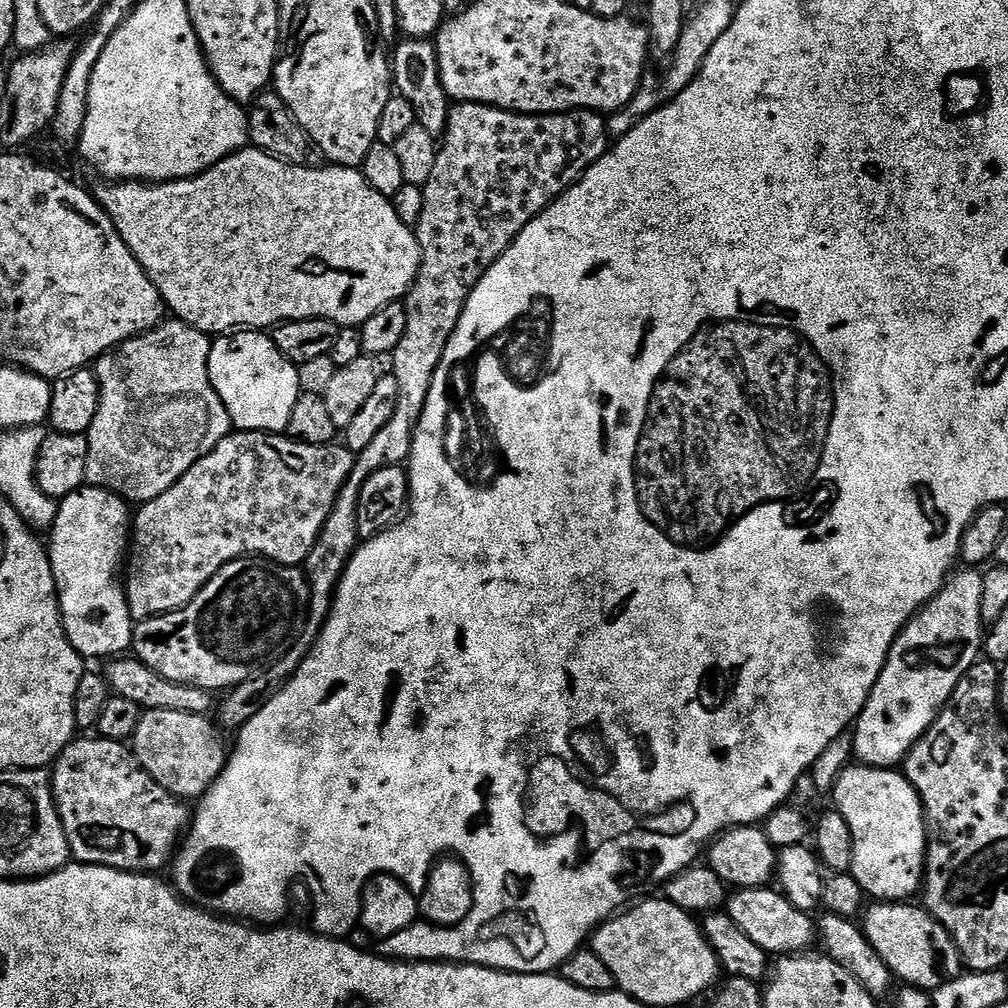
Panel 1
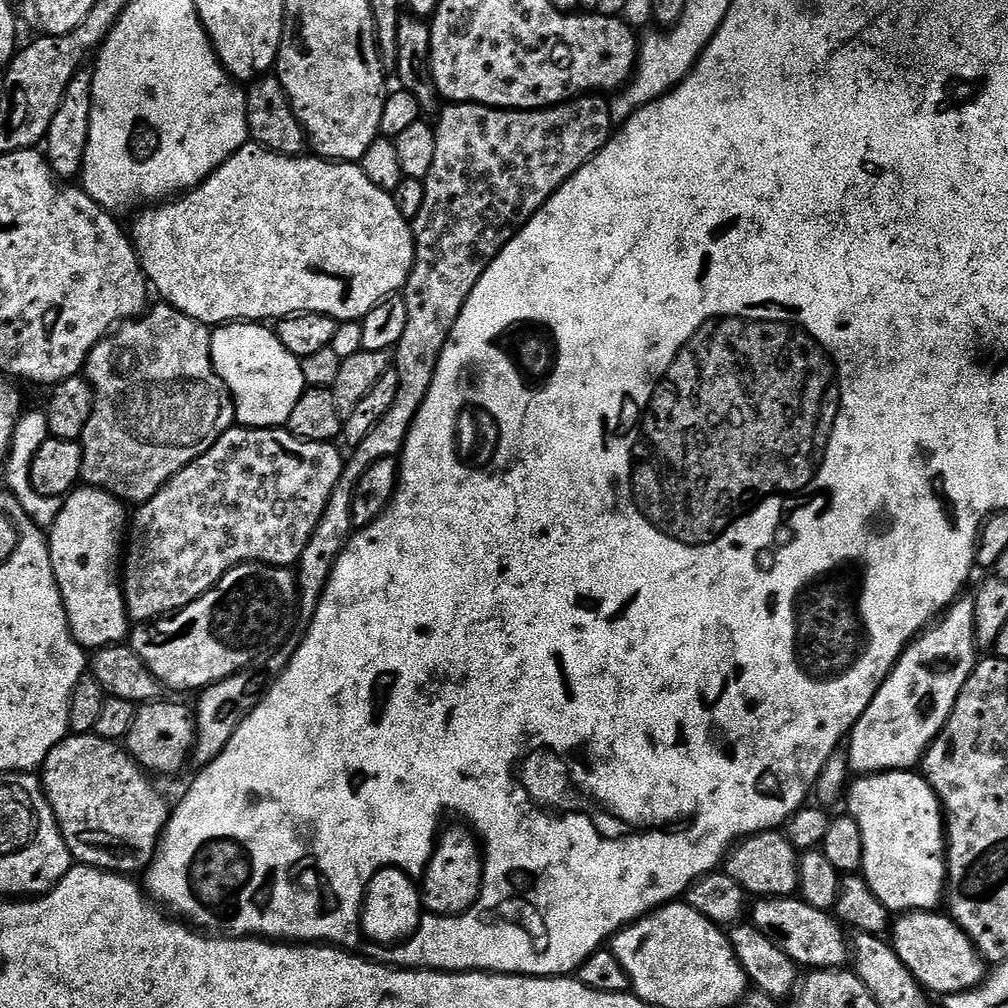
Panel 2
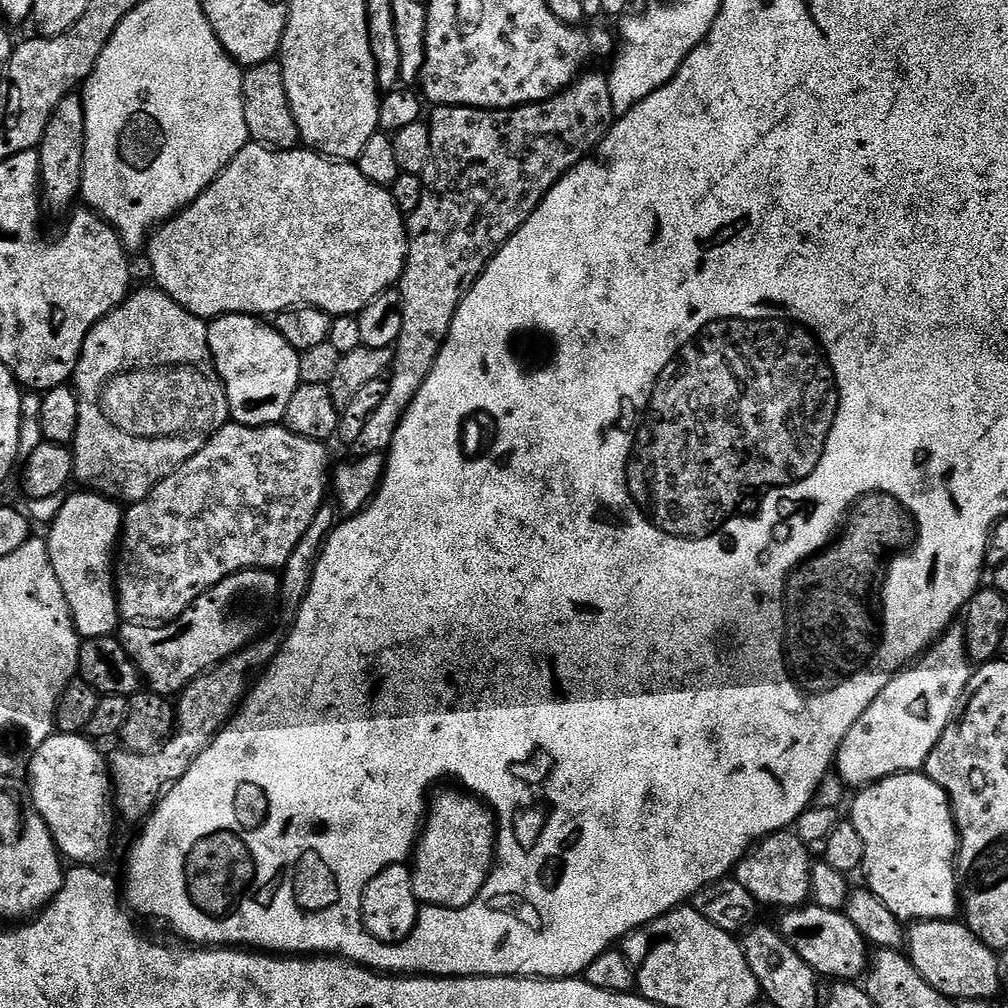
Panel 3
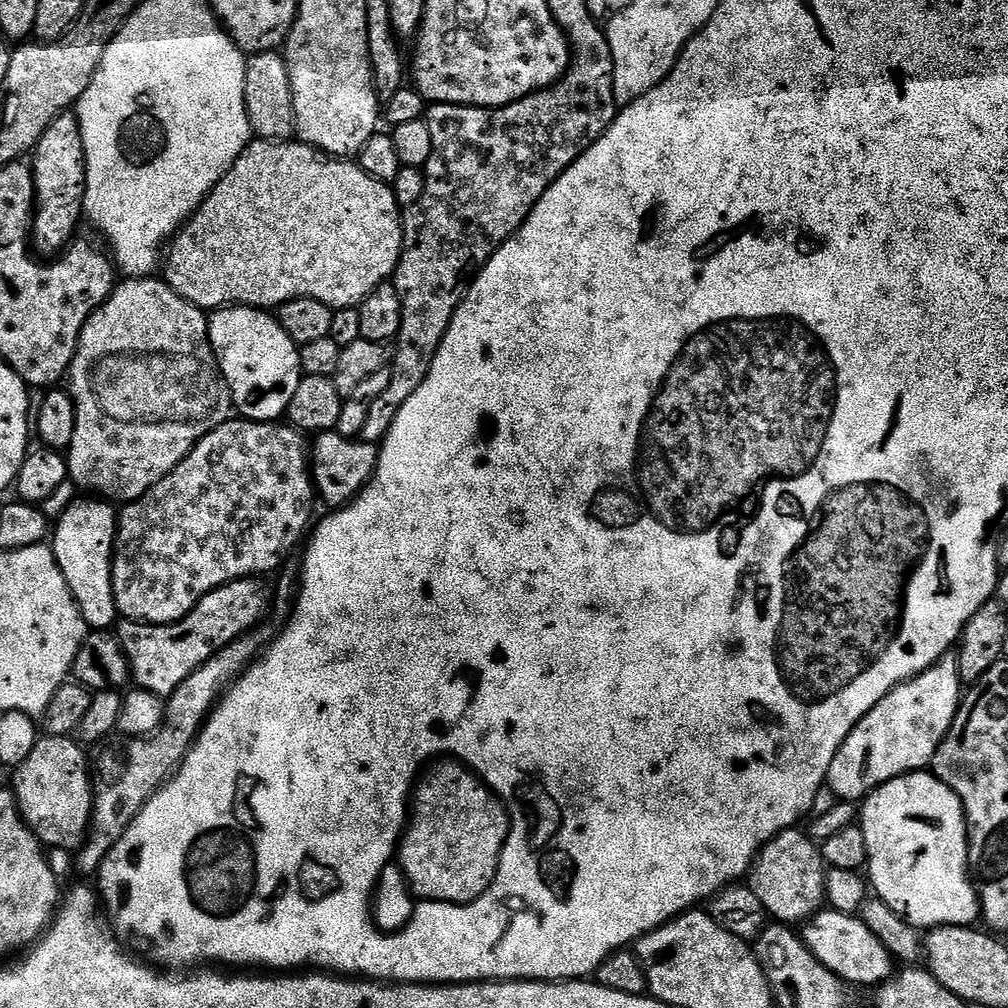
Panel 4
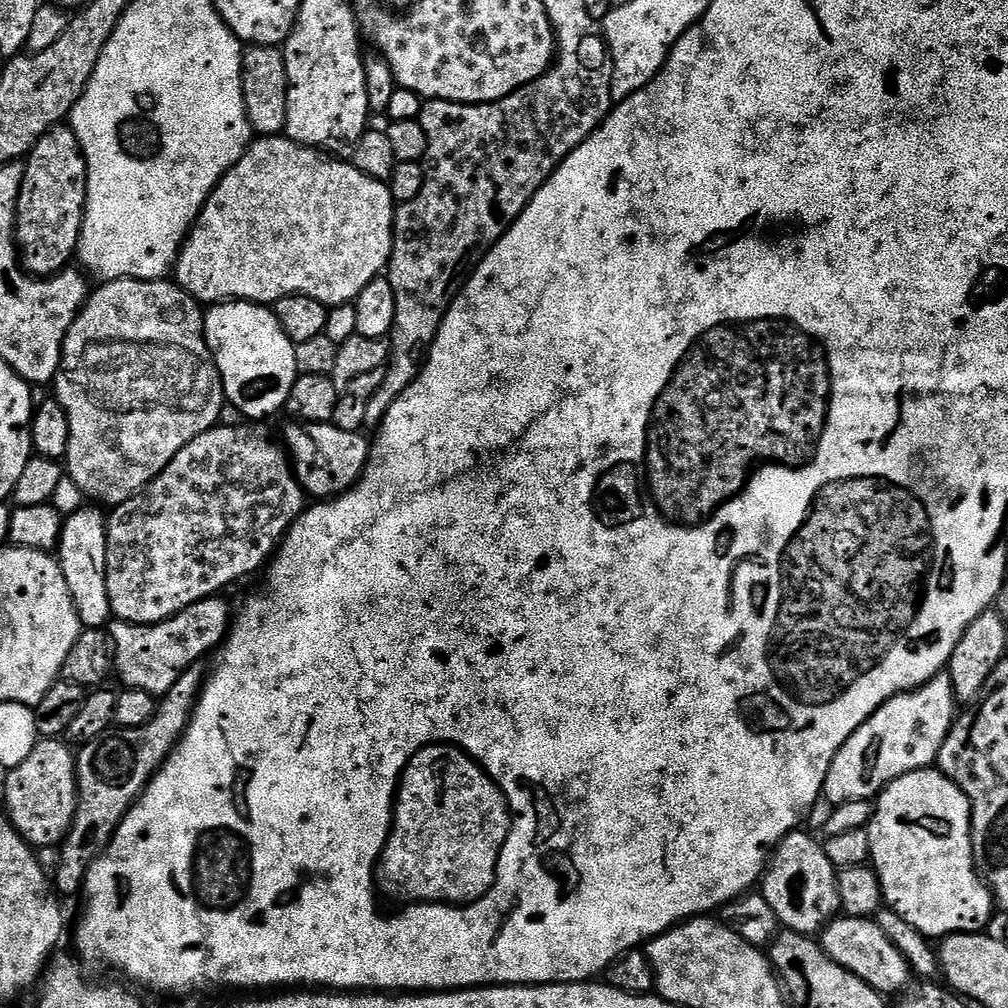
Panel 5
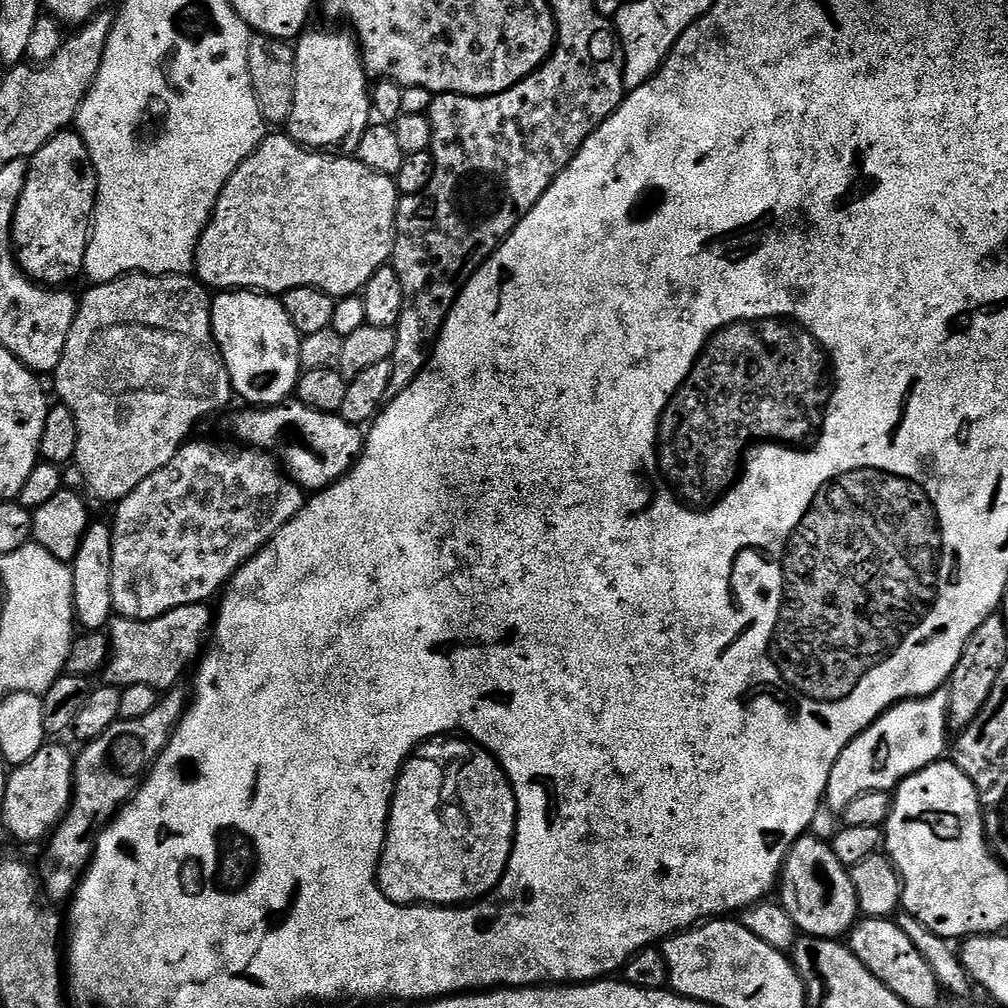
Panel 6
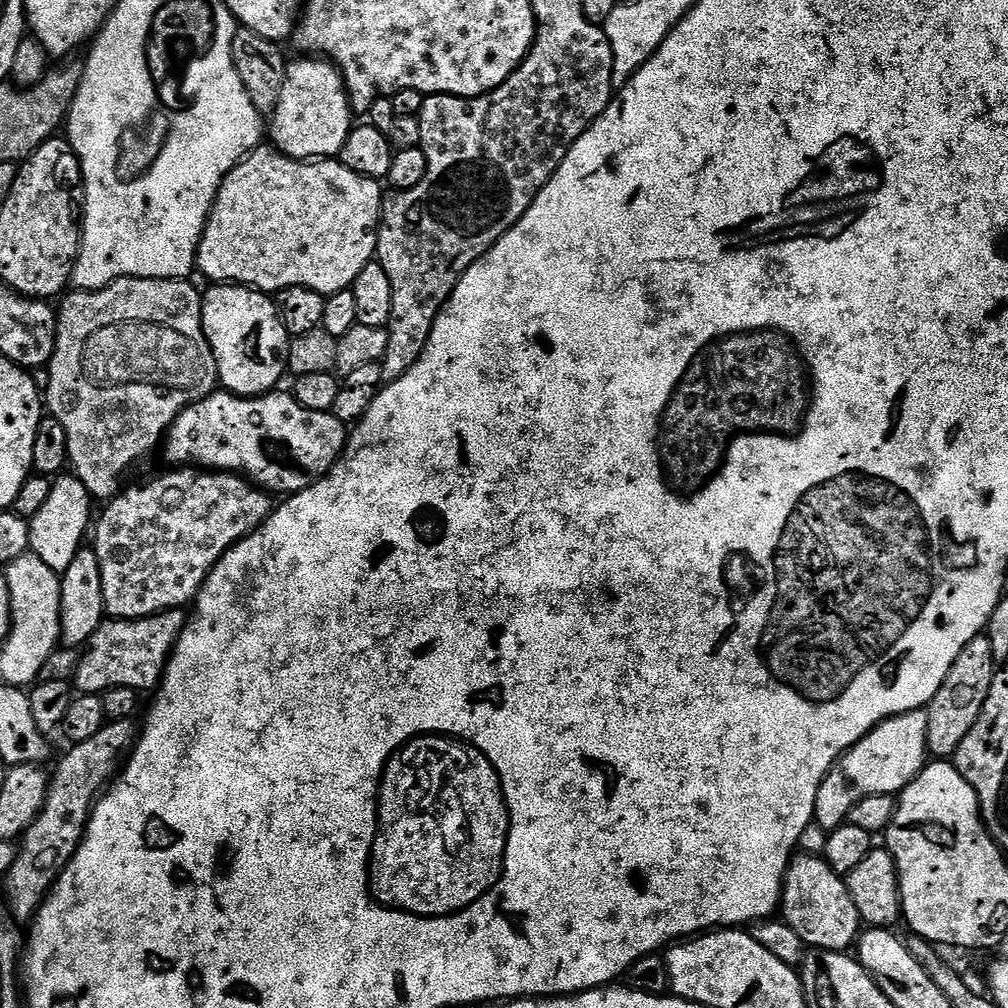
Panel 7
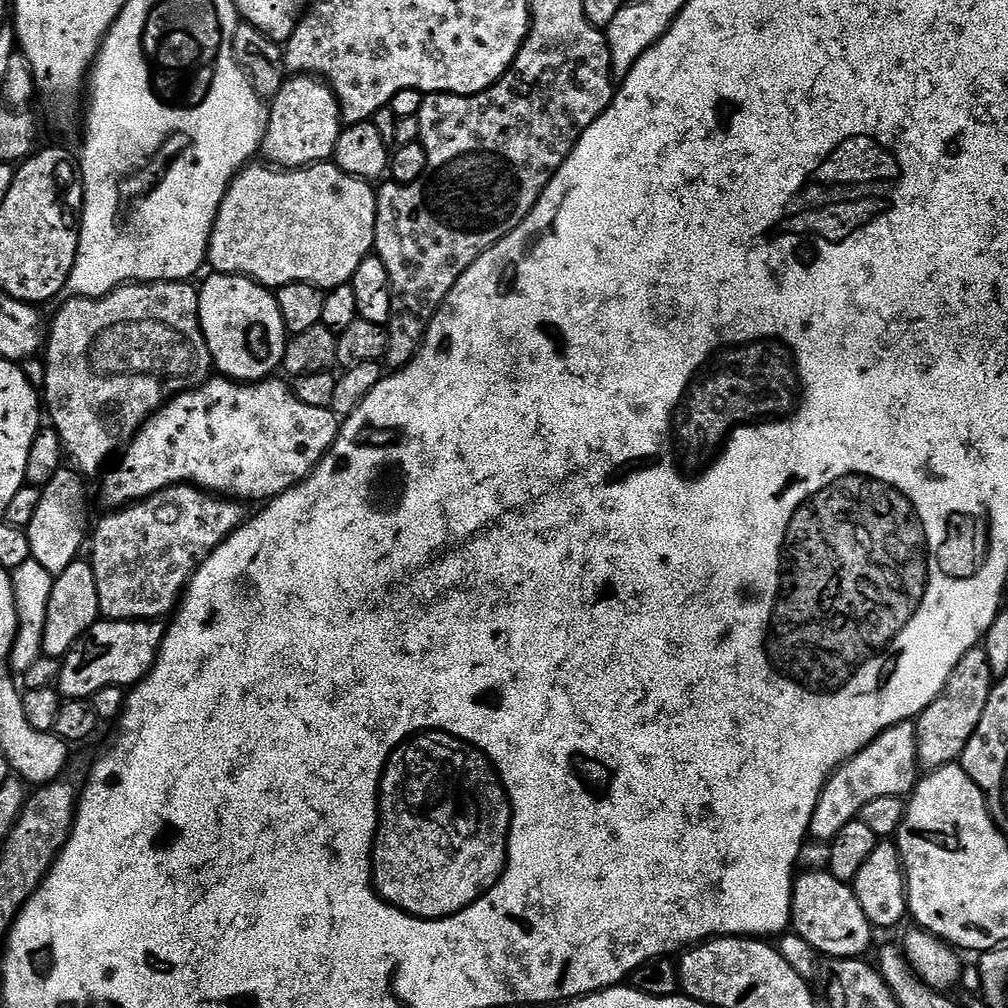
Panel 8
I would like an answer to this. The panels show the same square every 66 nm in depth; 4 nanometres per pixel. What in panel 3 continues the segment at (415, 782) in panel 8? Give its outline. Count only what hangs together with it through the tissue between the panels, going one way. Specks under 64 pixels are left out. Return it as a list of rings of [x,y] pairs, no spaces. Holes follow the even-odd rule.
[[[454,788],[435,795],[412,864],[414,894],[419,903],[452,909],[469,905],[495,867],[497,831],[494,811],[471,793]]]

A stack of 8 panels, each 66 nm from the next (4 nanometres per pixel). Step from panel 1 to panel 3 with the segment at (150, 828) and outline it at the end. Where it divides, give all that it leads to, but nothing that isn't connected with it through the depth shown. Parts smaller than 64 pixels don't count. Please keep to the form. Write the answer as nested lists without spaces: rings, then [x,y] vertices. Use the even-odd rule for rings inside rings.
[[[57,731],[42,746],[31,753],[32,761],[28,764],[26,783],[32,793],[32,805],[42,814],[42,820],[50,830],[56,847],[65,861],[76,866],[96,866],[112,852],[112,835],[116,832],[118,808],[114,803],[114,789],[109,761],[96,748],[87,735],[74,732]]]

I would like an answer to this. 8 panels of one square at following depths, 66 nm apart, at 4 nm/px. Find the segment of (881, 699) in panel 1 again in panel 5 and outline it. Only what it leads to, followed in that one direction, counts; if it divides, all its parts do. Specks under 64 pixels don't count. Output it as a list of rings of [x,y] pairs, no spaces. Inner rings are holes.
[[[947,674],[936,676],[930,683],[912,692],[890,697],[844,743],[842,750],[838,750],[826,774],[823,799],[834,805],[855,800],[872,800],[879,797],[888,784],[898,777],[935,765],[942,742],[952,729],[957,708],[952,677]]]

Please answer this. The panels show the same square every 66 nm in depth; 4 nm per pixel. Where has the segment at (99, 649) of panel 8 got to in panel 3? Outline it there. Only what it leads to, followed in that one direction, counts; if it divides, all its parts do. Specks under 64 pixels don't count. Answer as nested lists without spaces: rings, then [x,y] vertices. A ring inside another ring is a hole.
[[[247,568],[218,582],[174,621],[121,623],[118,639],[139,666],[147,687],[168,698],[257,639],[269,627],[268,612],[277,611],[279,598],[280,578],[275,571]]]

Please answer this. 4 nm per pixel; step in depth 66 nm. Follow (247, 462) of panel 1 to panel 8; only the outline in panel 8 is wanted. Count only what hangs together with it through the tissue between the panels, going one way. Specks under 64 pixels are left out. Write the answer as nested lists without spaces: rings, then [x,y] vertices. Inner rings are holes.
[[[174,484],[170,488],[158,490],[149,499],[104,514],[108,516],[101,518],[96,533],[92,532],[90,536],[90,563],[94,570],[94,582],[98,586],[101,617],[106,620],[149,622],[164,618],[160,616],[167,617],[179,605],[200,563],[244,523],[244,508],[245,505],[235,498],[205,492],[190,484]]]

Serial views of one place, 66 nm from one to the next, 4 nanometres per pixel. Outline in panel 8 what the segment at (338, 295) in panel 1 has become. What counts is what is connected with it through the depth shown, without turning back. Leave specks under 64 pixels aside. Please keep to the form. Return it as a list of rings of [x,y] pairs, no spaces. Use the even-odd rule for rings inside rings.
[[[332,162],[295,170],[256,163],[241,168],[228,186],[212,227],[207,263],[213,264],[217,273],[248,276],[269,290],[294,282],[306,282],[321,290],[349,283],[376,242],[377,189],[369,181],[346,174]]]

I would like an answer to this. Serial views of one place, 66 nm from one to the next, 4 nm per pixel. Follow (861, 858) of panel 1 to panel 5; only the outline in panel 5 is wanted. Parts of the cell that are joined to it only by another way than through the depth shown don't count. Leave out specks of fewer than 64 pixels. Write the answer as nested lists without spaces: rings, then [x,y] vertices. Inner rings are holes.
[[[927,767],[919,768],[917,772],[900,776],[894,782],[890,782],[875,801],[872,821],[868,823],[867,830],[870,834],[870,864],[876,869],[876,877],[880,880],[880,888],[884,891],[883,903],[887,907],[893,908],[898,914],[902,914],[902,918],[906,918],[906,922],[910,922],[910,926],[914,926],[914,930],[918,930],[929,938],[943,938],[953,936],[956,932],[983,933],[987,929],[984,927],[992,920],[994,897],[991,888],[982,879],[977,869],[976,859],[972,856],[972,807],[964,791],[949,776],[939,770]]]

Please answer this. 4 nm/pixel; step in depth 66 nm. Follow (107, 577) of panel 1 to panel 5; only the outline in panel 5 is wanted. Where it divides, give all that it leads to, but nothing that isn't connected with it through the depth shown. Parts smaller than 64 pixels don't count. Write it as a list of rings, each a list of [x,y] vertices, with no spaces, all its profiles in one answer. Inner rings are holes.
[[[85,506],[71,513],[63,521],[58,545],[60,569],[66,578],[66,586],[70,586],[74,606],[85,629],[105,627],[113,619],[110,594],[106,590],[108,521],[105,513],[99,511],[103,512],[99,507]]]

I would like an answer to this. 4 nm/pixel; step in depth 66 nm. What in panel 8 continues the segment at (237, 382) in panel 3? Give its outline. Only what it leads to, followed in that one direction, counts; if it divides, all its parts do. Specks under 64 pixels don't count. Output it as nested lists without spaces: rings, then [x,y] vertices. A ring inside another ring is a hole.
[[[212,274],[204,285],[199,285],[198,291],[200,329],[206,338],[215,371],[221,377],[237,382],[269,379],[275,373],[272,371],[283,365],[290,339],[275,295],[248,276],[223,274]]]

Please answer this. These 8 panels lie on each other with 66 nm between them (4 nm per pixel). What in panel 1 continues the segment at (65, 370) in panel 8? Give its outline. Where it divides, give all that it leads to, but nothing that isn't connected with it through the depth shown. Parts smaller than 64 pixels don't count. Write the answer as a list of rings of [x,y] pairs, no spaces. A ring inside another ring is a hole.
[[[168,318],[149,332],[143,332],[140,336],[132,336],[128,340],[123,340],[117,348],[111,348],[109,352],[104,353],[95,361],[96,381],[100,383],[100,405],[98,406],[98,414],[94,414],[94,422],[90,422],[86,433],[88,437],[86,481],[91,487],[107,488],[115,496],[120,496],[126,502],[131,502],[136,506],[145,504],[158,498],[158,494],[166,494],[166,490],[170,490],[170,486],[174,486],[174,482],[178,482],[178,478],[182,478],[182,474],[186,474],[186,470],[190,470],[190,466],[194,466],[194,462],[198,462],[206,454],[210,454],[210,450],[214,450],[214,446],[218,446],[218,442],[222,442],[222,438],[229,436],[233,431],[232,419],[222,398],[218,398],[208,373],[208,359],[211,349],[212,340],[209,333],[190,326],[185,320]]]

